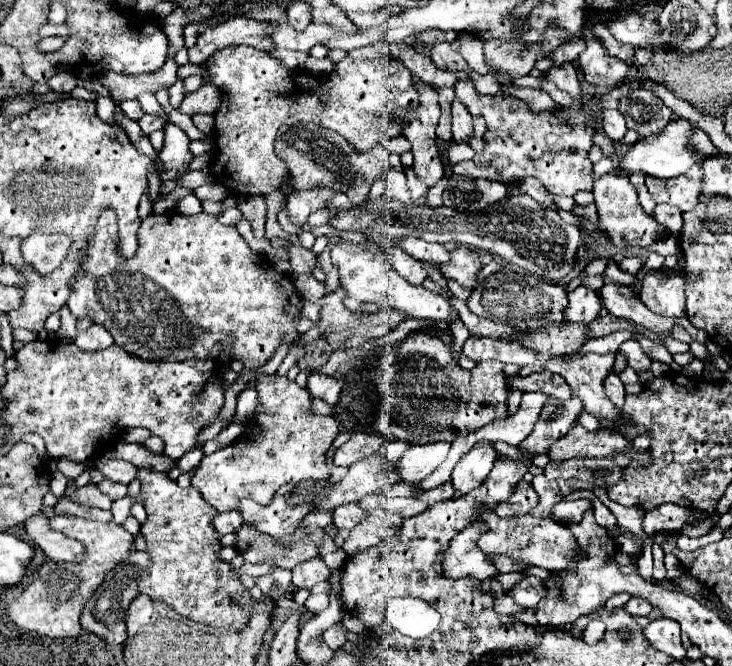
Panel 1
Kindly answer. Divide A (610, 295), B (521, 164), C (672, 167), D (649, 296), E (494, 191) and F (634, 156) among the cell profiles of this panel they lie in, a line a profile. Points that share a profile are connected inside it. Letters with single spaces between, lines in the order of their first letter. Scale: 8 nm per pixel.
A
B
C F
D
E

